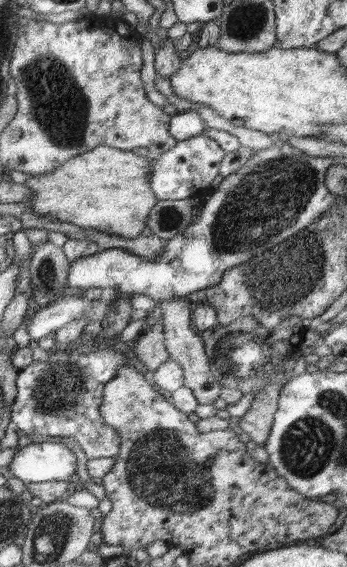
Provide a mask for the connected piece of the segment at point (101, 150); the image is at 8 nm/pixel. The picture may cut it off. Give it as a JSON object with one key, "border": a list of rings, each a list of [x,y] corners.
{"border":[[[102,145],[73,157],[54,172],[32,176],[25,183],[32,190],[32,196],[24,203],[44,217],[61,219],[121,238],[137,238],[148,224],[149,210],[153,210],[158,202],[150,185],[150,170],[150,156]]]}

